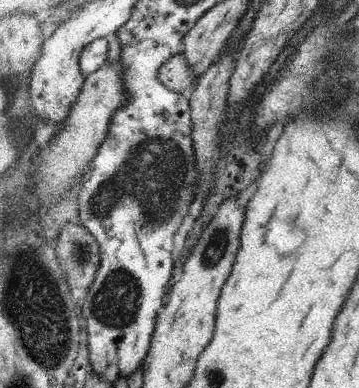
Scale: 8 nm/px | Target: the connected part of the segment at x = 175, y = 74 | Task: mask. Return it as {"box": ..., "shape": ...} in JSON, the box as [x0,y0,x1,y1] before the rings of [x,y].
{"box":[159,53,197,95],"shape":[[[184,53],[173,56],[159,71],[159,77],[169,89],[191,95],[197,85],[197,73]]]}

